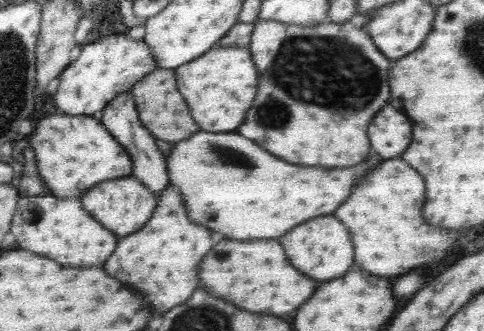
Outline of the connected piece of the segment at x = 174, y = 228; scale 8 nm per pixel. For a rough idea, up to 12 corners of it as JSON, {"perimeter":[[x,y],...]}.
{"perimeter":[[170,182],[105,268],[159,314],[199,287],[213,244]]}

